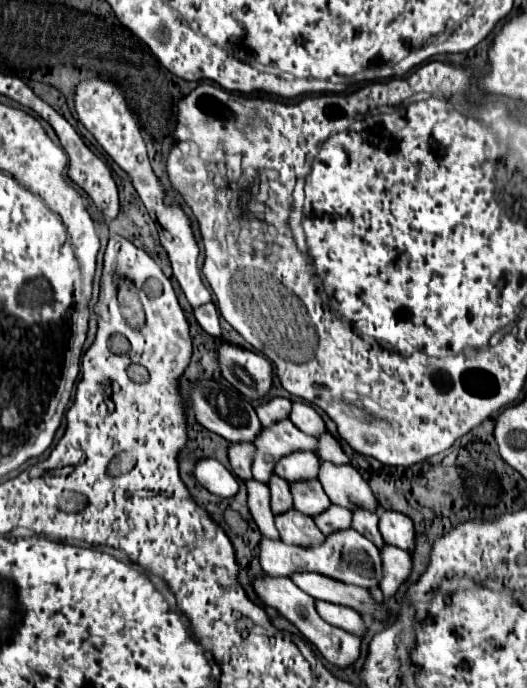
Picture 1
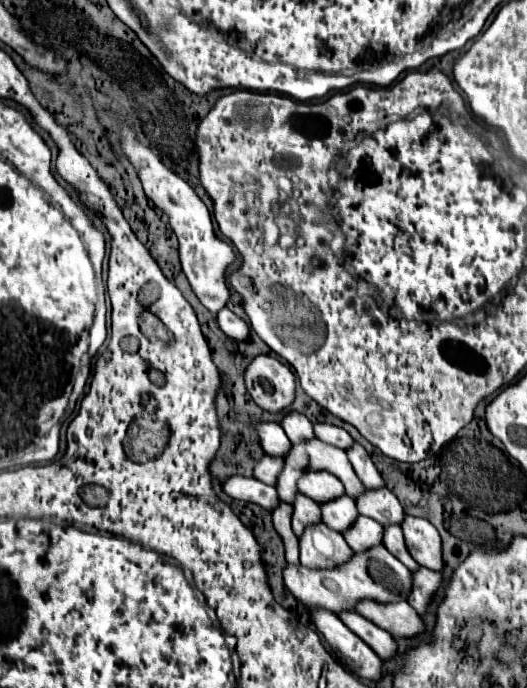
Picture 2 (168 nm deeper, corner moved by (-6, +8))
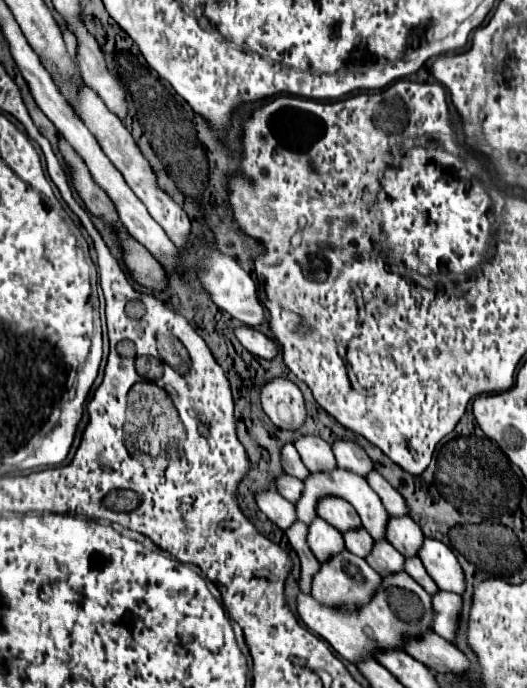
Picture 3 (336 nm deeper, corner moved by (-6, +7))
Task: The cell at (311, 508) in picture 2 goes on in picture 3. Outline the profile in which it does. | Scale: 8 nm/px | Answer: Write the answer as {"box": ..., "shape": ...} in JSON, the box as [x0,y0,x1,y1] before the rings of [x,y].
{"box":[307,517,345,561],"shape":[[[315,517],[315,521],[309,525],[307,543],[319,561],[329,561],[329,557],[345,551],[345,541],[341,533],[321,517]]]}

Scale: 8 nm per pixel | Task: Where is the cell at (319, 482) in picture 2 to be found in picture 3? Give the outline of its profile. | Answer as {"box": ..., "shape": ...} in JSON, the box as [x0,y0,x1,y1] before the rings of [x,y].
{"box":[317,497,361,533],"shape":[[[323,497],[317,503],[317,513],[321,519],[329,521],[329,525],[339,529],[339,533],[345,533],[345,529],[357,529],[357,525],[361,525],[357,511],[339,497]]]}

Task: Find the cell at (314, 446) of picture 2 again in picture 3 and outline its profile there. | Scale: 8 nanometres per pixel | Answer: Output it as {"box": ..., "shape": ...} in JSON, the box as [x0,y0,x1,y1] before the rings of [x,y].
{"box":[295,469,389,541],"shape":[[[335,469],[335,471],[329,471],[329,473],[311,473],[305,479],[305,493],[299,499],[299,503],[295,505],[299,521],[303,521],[305,525],[309,525],[309,521],[313,521],[313,517],[317,517],[317,497],[321,497],[325,493],[333,493],[335,497],[341,497],[341,499],[349,501],[355,507],[355,511],[359,513],[361,523],[365,525],[367,533],[375,541],[377,541],[377,537],[385,537],[385,521],[389,521],[389,513],[383,507],[379,495],[369,487],[369,483],[363,477],[357,477],[355,473],[345,471],[345,469]]]}

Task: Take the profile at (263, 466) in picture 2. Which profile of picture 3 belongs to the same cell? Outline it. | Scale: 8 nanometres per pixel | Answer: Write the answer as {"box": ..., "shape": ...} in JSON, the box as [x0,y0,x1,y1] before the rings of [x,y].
{"box":[277,475,301,503],"shape":[[[283,475],[281,479],[277,479],[277,491],[291,503],[297,503],[297,497],[301,495],[301,481],[289,477],[289,475]]]}

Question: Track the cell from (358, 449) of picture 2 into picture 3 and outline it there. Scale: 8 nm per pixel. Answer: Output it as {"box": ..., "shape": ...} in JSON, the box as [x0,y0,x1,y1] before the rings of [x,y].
{"box":[367,471,409,517],"shape":[[[371,471],[367,475],[367,483],[373,487],[373,491],[381,497],[385,509],[389,511],[389,515],[395,515],[395,517],[405,517],[409,515],[409,507],[405,503],[405,499],[377,473],[377,471]]]}

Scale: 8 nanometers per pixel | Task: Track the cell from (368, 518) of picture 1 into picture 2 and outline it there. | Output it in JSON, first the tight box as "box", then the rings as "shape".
{"box":[383,524,417,570],"shape":[[[387,524],[387,526],[383,526],[383,528],[385,528],[385,532],[383,532],[383,544],[385,544],[385,548],[387,548],[397,560],[401,560],[409,570],[417,568],[417,562],[411,558],[411,554],[409,554],[407,548],[405,548],[401,526],[399,526],[399,524]]]}

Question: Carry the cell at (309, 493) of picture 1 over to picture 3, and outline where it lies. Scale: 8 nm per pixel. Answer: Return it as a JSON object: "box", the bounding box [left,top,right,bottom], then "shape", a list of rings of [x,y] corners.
{"box":[343,527,373,559],"shape":[[[363,527],[343,533],[343,539],[345,539],[345,547],[357,557],[365,559],[369,555],[369,549],[373,549],[373,539],[369,533],[365,533]]]}

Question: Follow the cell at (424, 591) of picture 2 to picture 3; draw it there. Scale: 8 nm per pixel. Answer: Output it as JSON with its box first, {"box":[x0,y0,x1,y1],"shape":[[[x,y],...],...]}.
{"box":[433,591,463,643],"shape":[[[439,591],[437,595],[433,595],[433,609],[435,609],[433,631],[437,635],[445,637],[447,641],[455,643],[457,623],[459,623],[461,611],[463,611],[463,599],[461,599],[461,595]]]}

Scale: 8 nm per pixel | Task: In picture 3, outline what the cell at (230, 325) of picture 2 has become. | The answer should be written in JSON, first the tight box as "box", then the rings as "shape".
{"box":[235,325,279,359],"shape":[[[241,325],[241,327],[235,329],[235,335],[249,353],[253,353],[261,359],[275,359],[277,353],[279,353],[277,343],[273,339],[269,339],[267,335],[263,335],[261,331],[257,331],[257,329]]]}

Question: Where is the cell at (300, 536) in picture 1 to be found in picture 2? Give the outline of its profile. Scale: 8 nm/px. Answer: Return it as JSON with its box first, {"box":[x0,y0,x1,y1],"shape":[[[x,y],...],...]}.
{"box":[299,524,353,568],"shape":[[[309,524],[299,536],[301,564],[307,568],[325,568],[349,560],[353,550],[347,546],[339,532],[333,532],[327,524]]]}

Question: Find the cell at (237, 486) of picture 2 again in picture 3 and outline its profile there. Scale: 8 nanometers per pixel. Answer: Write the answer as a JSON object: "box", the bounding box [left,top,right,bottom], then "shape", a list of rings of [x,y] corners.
{"box":[255,491,295,529],"shape":[[[267,491],[267,493],[257,493],[255,495],[259,509],[279,527],[279,529],[289,529],[295,521],[295,509],[293,503],[283,499],[277,491]]]}

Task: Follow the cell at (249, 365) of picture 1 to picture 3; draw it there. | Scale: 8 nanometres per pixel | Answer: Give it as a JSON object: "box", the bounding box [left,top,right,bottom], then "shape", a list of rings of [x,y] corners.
{"box":[261,379,307,431],"shape":[[[273,379],[261,391],[261,405],[267,417],[279,429],[297,431],[307,417],[305,401],[295,383],[289,379]]]}

